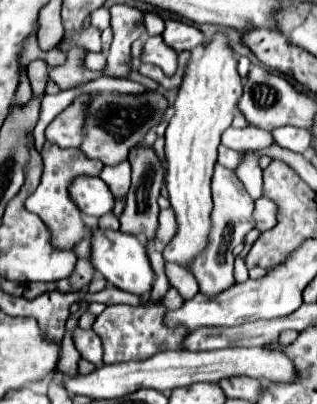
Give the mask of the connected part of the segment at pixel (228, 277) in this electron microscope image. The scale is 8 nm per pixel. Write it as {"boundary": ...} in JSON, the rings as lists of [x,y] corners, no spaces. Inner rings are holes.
{"boundary":[[[216,163],[216,171],[212,177],[212,199],[214,199],[212,239],[210,239],[208,247],[196,257],[196,263],[192,263],[192,273],[200,285],[200,291],[208,291],[208,295],[216,295],[216,291],[222,291],[224,287],[230,287],[234,283],[232,249],[238,243],[244,243],[246,233],[254,229],[254,219],[252,219],[254,201],[252,201],[252,197],[246,193],[246,189],[240,183],[240,179],[236,177],[236,173],[226,169],[220,163]]]}

